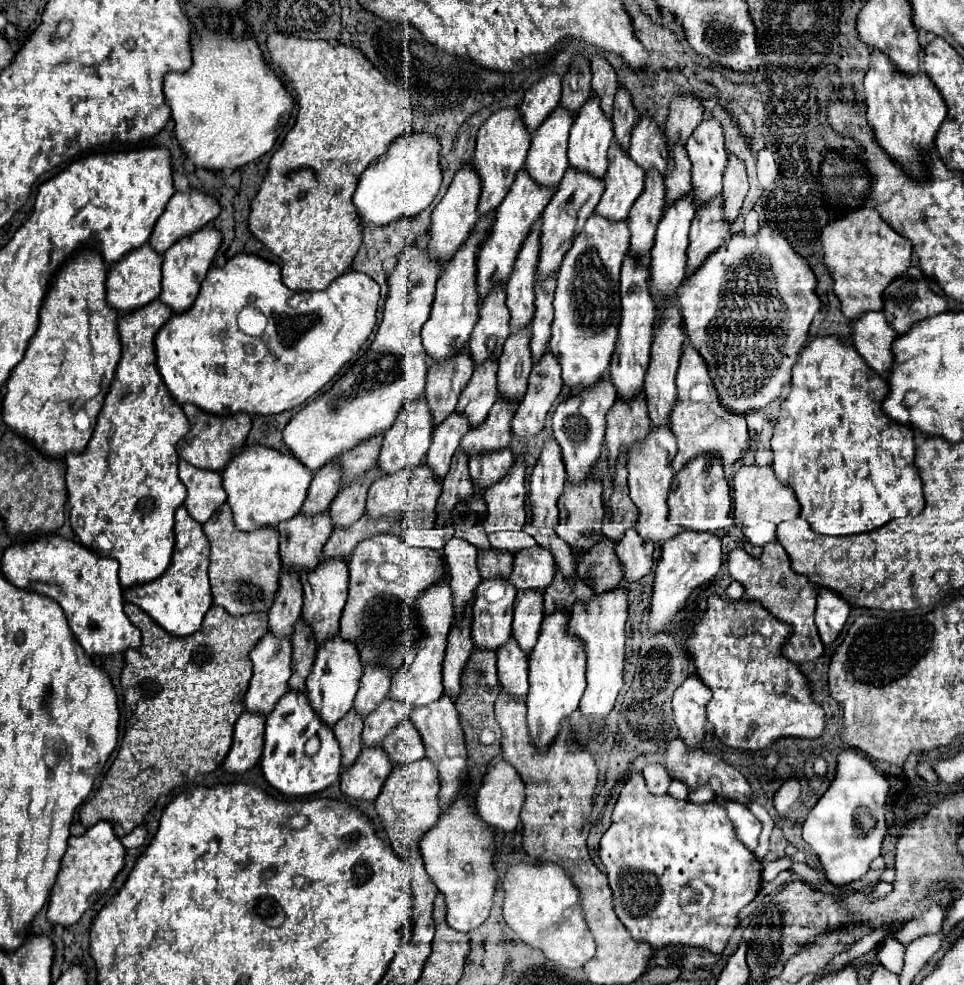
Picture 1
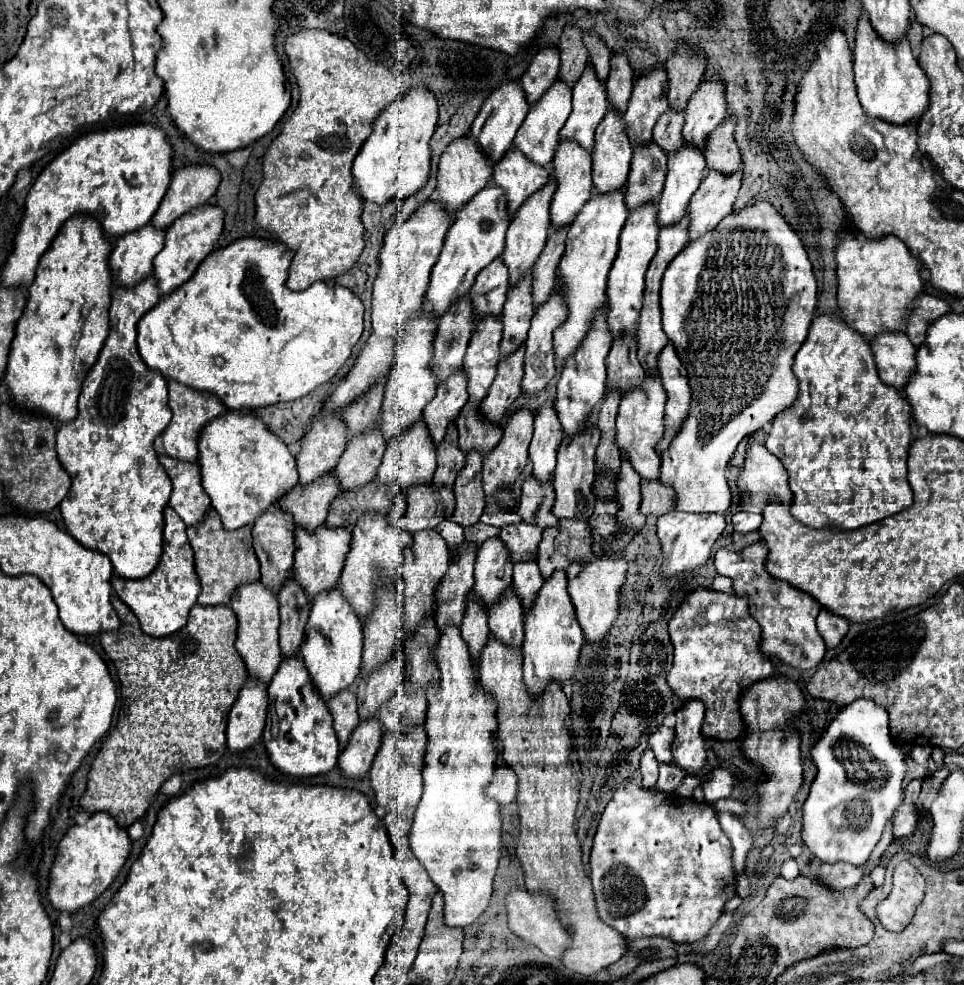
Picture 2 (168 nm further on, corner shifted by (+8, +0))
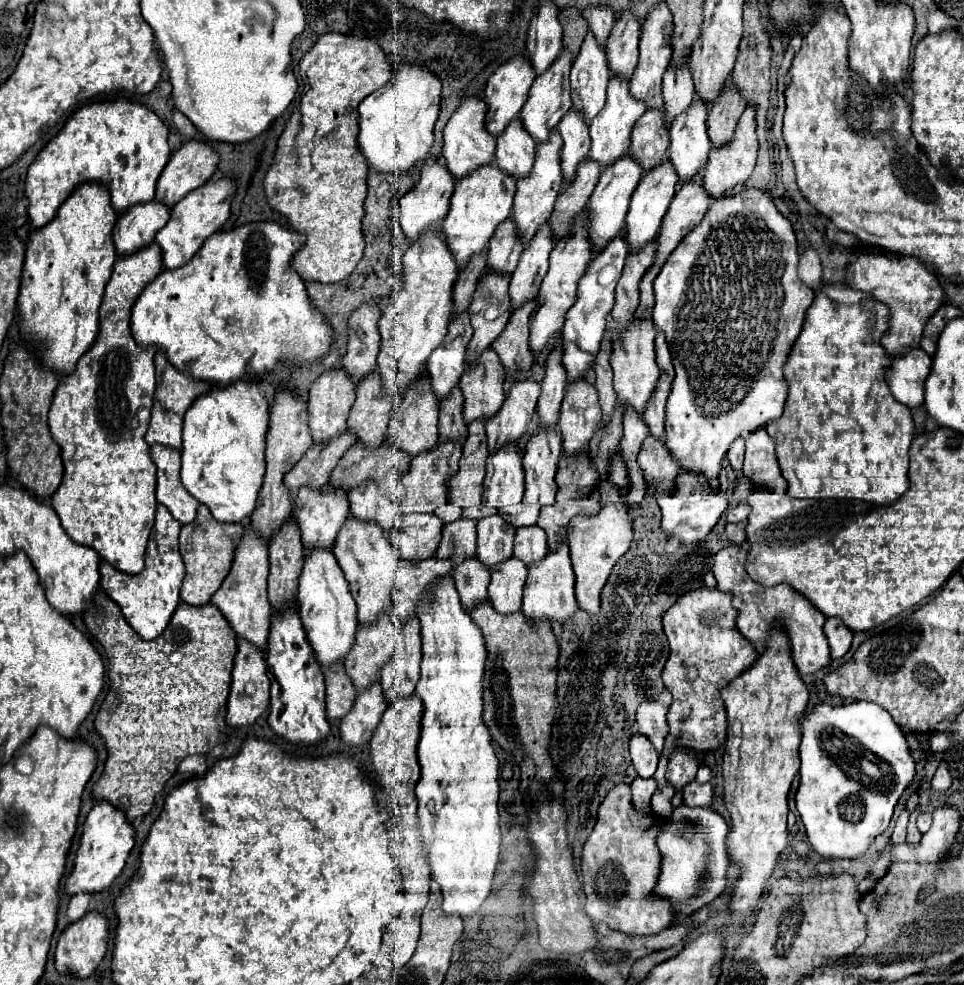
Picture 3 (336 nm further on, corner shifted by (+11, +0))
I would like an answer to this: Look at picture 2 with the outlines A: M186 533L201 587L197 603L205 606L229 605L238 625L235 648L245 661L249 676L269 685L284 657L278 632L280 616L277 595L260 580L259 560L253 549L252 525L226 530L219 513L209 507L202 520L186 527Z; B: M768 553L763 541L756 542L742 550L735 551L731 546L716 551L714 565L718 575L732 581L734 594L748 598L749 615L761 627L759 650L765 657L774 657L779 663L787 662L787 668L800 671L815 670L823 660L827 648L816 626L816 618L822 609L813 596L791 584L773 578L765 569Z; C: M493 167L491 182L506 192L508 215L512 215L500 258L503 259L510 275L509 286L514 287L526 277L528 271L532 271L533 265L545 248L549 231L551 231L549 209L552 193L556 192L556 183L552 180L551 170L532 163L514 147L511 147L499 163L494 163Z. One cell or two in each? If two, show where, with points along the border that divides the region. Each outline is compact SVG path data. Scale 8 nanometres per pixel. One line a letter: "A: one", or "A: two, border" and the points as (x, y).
A: two, border (259, 580), (256, 579), (242, 583), (230, 595), (228, 604)
B: one
C: two, border (550, 176), (537, 191), (517, 208), (513, 215)

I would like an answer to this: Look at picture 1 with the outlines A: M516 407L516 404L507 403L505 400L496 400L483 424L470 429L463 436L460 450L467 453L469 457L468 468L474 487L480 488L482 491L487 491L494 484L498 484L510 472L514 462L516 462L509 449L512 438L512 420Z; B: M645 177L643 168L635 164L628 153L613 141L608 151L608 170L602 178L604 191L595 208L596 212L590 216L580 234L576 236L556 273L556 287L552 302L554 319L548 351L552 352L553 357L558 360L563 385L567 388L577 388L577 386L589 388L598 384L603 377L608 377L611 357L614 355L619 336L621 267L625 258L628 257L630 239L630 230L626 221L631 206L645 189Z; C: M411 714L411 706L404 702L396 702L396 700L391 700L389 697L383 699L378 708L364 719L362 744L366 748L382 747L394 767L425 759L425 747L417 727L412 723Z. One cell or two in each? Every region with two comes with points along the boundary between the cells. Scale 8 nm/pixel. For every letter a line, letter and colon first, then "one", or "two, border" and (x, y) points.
A: two, border (508, 447), (497, 451), (474, 454), (469, 458)
B: two, border (596, 210), (600, 215), (613, 223), (625, 222)
C: two, border (409, 717), (399, 723), (382, 740), (382, 746)

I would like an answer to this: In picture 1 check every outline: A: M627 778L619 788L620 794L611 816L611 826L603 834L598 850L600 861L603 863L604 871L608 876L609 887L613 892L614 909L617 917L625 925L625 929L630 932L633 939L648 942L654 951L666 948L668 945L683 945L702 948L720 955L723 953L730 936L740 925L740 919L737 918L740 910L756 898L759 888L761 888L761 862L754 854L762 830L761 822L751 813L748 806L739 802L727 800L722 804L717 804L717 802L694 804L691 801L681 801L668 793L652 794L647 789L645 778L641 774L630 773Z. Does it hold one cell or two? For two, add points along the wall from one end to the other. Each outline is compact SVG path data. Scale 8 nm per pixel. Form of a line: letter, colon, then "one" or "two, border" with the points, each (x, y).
A: two, border (721, 804), (734, 834), (753, 852)

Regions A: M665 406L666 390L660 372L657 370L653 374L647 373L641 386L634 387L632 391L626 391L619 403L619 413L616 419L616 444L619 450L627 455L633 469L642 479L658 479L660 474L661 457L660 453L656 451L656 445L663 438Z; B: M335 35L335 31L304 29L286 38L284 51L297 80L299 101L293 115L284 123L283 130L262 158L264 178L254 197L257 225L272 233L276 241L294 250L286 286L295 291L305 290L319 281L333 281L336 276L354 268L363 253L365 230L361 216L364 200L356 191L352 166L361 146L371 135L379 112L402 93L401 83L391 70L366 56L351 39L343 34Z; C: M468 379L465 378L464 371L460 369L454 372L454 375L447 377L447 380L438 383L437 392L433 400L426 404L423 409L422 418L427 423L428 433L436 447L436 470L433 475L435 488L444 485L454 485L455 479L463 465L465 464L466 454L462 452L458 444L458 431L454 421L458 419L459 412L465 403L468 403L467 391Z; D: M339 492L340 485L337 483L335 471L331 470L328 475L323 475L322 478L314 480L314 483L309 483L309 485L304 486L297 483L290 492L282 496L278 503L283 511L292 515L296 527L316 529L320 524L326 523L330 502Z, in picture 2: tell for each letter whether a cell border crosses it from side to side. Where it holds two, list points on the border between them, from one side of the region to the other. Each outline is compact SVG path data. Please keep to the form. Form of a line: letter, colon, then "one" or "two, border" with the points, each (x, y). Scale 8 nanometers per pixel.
A: one
B: one
C: two, border (453, 423), (446, 428), (445, 436), (437, 446)
D: one

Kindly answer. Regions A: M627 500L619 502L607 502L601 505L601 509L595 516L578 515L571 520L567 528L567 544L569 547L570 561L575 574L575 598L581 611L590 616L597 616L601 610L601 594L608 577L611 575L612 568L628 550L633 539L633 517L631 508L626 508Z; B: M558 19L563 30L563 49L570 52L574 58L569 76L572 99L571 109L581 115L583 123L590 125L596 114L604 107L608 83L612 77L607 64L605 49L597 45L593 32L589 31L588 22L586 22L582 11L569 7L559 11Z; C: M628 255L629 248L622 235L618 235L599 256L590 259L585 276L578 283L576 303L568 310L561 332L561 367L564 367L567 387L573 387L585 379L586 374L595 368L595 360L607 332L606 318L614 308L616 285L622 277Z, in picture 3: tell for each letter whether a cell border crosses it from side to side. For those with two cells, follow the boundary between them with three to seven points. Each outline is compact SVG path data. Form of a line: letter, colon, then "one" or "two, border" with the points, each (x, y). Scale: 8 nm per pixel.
A: one
B: two, border (588, 30), (581, 44), (574, 58)
C: one

